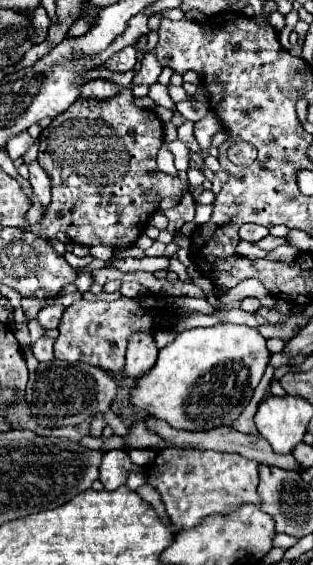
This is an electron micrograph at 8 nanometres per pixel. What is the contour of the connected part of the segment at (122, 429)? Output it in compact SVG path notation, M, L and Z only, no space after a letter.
M108 410L108 412L104 414L104 420L106 420L106 424L114 430L114 434L118 434L118 436L126 436L126 434L128 434L126 424L122 422L122 418L118 418L118 414L116 414L116 412Z

